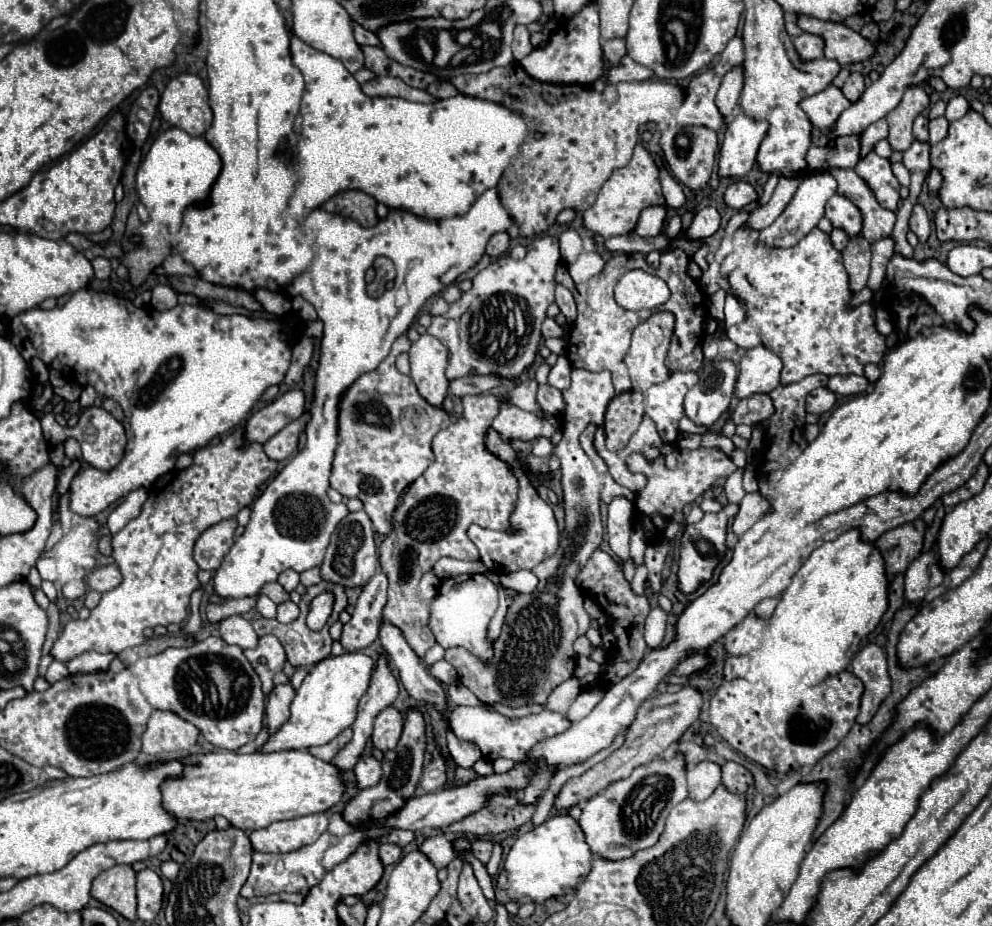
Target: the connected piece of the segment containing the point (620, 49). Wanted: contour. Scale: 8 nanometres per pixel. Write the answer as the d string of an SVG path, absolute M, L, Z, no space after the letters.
M624 38L604 40L604 42L602 42L602 50L604 50L604 56L608 58L608 62L614 66L614 64L618 64L618 60L622 60L622 56L626 54L626 40L624 40Z

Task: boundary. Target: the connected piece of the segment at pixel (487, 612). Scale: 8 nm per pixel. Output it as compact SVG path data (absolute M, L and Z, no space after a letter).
M462 574L448 578L440 584L436 598L430 602L430 628L444 650L462 646L478 656L478 660L482 660L484 664L490 664L490 660L494 660L494 648L492 640L488 638L488 622L492 620L496 608L496 586L484 574Z

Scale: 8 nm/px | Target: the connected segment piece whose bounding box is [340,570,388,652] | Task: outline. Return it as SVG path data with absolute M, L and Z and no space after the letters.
M376 572L362 588L362 594L354 606L352 620L344 624L342 640L346 652L356 652L368 648L380 632L382 610L388 600L388 580L384 572Z

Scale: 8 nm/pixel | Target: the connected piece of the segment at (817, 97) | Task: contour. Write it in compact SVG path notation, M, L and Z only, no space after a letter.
M828 86L826 90L806 98L800 102L802 110L808 114L810 122L820 128L820 130L828 130L834 126L834 122L838 120L838 116L852 106L850 100L846 100L846 96L842 94L840 88L836 86Z

